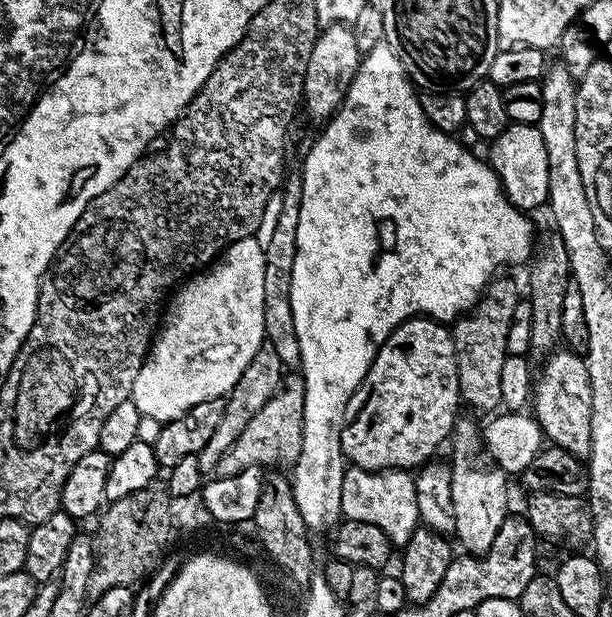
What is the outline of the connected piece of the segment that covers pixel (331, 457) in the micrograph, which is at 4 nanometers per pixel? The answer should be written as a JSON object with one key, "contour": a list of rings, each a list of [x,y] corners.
{"contour":[[[386,41],[379,42],[377,48],[370,50],[368,54],[362,55],[359,71],[357,76],[353,76],[353,84],[349,84],[345,100],[339,105],[339,109],[327,119],[323,130],[315,138],[315,143],[307,150],[307,159],[303,162],[303,170],[301,169],[301,177],[303,179],[303,187],[301,188],[301,220],[297,220],[297,256],[293,260],[293,284],[291,285],[291,307],[293,308],[293,324],[297,328],[297,340],[301,344],[301,356],[299,361],[301,363],[301,373],[305,380],[305,416],[303,417],[303,439],[301,440],[301,456],[297,456],[293,469],[290,471],[289,477],[291,479],[291,487],[293,488],[293,500],[297,500],[297,508],[301,511],[301,520],[305,520],[308,531],[316,532],[315,530],[327,530],[340,525],[343,518],[341,508],[341,486],[343,473],[345,471],[345,459],[343,456],[343,449],[341,448],[341,428],[343,427],[343,417],[345,416],[345,408],[349,404],[349,400],[353,396],[353,392],[357,392],[357,388],[361,384],[361,380],[365,380],[365,372],[369,372],[369,368],[375,359],[375,353],[381,348],[381,344],[385,344],[387,337],[395,331],[397,327],[403,322],[408,322],[410,318],[424,317],[434,318],[436,322],[444,324],[454,323],[456,318],[464,317],[479,301],[479,295],[487,289],[487,283],[492,278],[496,277],[497,272],[502,266],[519,266],[528,261],[532,257],[533,247],[536,245],[535,234],[531,231],[531,222],[526,213],[520,210],[514,202],[508,198],[507,194],[503,191],[503,186],[499,182],[499,177],[495,175],[494,170],[486,161],[483,162],[475,154],[470,154],[465,147],[458,141],[458,137],[441,132],[437,128],[433,128],[433,124],[429,124],[429,120],[425,116],[425,112],[419,103],[419,95],[416,87],[413,85],[410,78],[407,77],[405,68],[400,64],[397,52],[393,52],[393,48],[387,45]]]}

